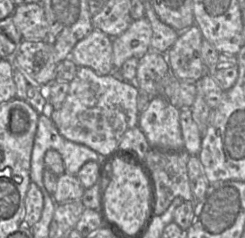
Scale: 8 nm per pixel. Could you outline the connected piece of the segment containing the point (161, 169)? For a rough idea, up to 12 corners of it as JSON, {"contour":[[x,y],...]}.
{"contour":[[156,148],[143,156],[156,187],[155,214],[175,198],[195,202],[190,154]]}

